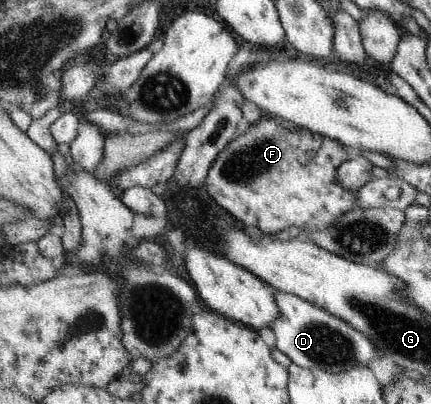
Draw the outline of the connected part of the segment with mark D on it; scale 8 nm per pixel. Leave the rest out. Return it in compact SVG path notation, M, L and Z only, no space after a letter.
M274 291L274 297L277 298L278 309L281 310L271 327L276 337L276 349L288 356L292 364L302 368L342 373L358 365L368 365L372 359L380 356L376 343L366 337L366 333L354 329L326 309L320 309L310 301L285 292Z

